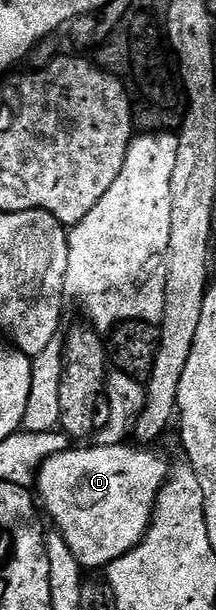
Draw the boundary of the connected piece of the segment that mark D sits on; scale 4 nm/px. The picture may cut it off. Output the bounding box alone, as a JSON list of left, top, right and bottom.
[36,443,172,571]

